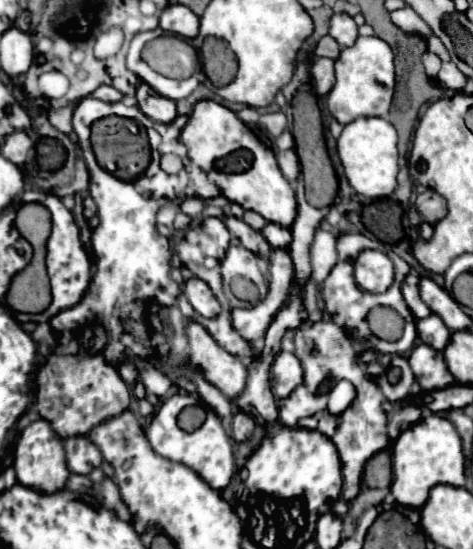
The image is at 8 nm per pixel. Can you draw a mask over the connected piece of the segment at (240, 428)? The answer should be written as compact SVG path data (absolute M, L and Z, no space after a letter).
M238 412L232 420L232 436L242 442L252 434L252 416L248 416L246 412Z

